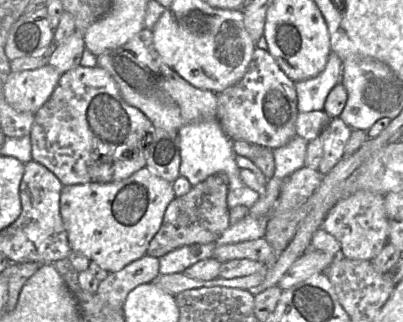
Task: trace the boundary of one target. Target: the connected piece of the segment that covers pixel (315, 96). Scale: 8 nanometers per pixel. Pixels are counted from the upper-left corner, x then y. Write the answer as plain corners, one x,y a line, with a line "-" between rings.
334,52
329,54
324,70
316,77
295,82
300,113
319,111
330,90
341,82
343,60

